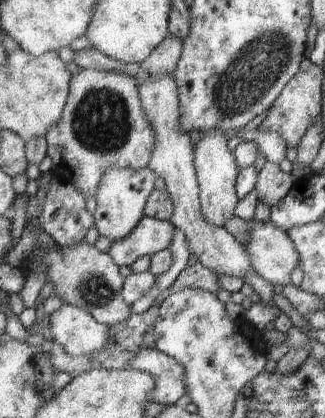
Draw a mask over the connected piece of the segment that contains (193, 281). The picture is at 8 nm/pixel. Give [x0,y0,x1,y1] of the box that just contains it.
[170,262,220,294]

